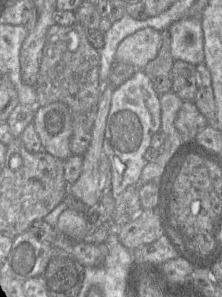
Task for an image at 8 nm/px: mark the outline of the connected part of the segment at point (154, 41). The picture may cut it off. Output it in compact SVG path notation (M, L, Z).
M146 27L124 38L115 53L115 62L127 63L138 70L154 60L162 43L160 31Z

